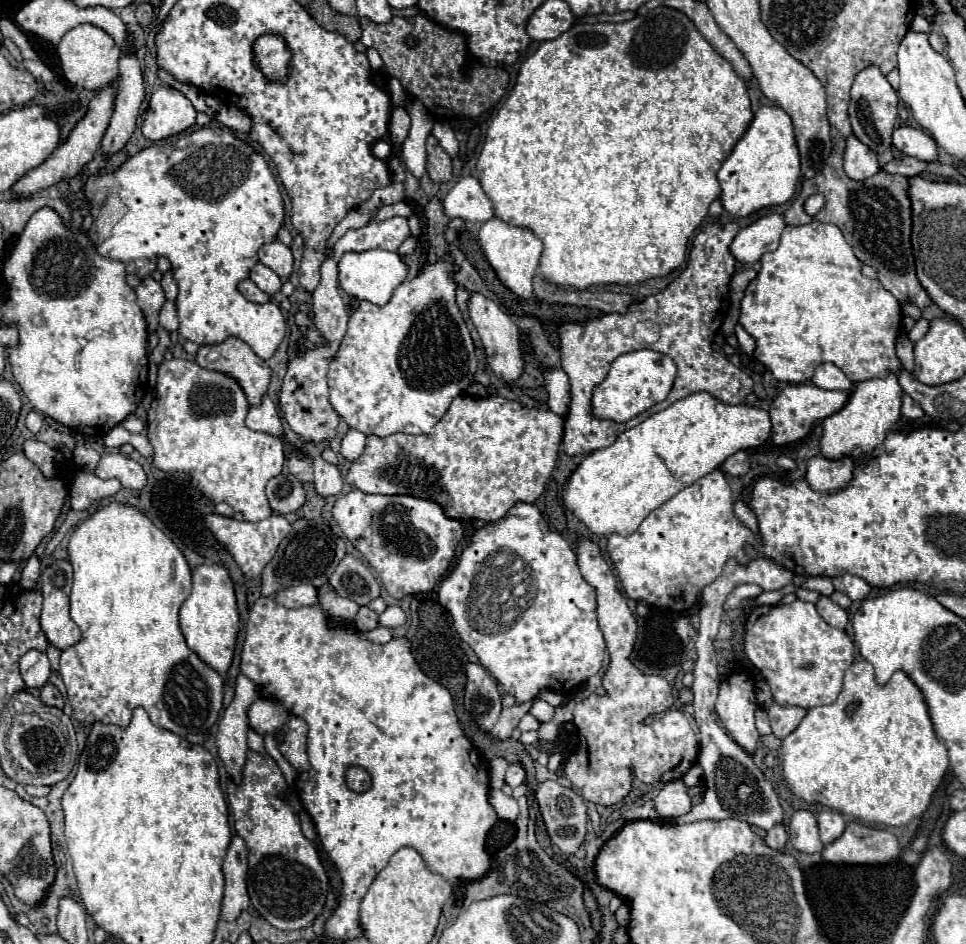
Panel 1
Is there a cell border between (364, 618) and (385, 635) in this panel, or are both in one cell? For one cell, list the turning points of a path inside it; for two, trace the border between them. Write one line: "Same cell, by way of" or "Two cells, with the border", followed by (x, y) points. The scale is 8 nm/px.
Two cells, with the border (357, 631), (373, 630), (373, 628), (378, 628), (378, 626)

